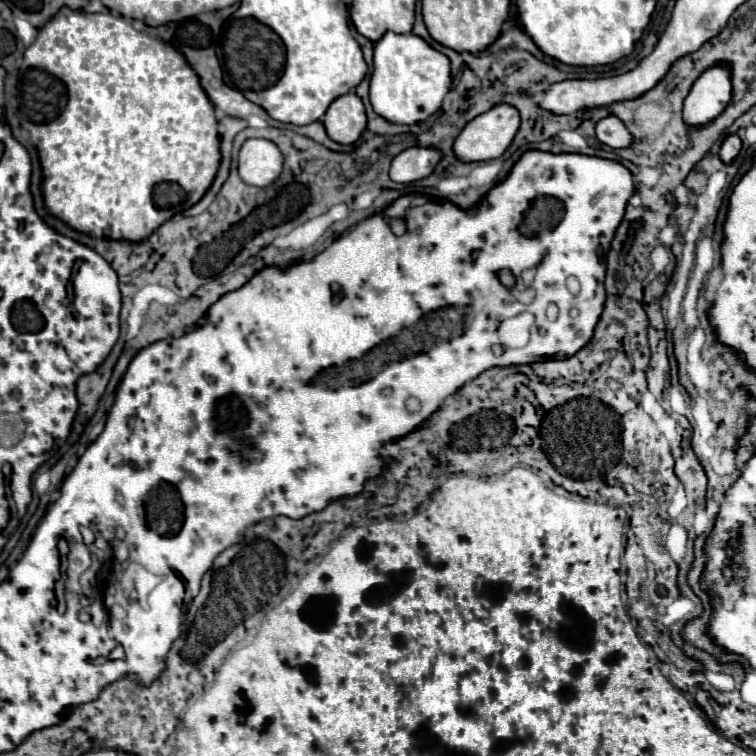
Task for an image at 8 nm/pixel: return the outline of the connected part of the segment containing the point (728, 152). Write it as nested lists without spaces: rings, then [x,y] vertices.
[[[728,135],[728,137],[722,141],[722,145],[720,145],[718,157],[720,157],[724,163],[730,163],[730,161],[738,155],[740,147],[742,147],[740,137],[738,137],[738,135]]]

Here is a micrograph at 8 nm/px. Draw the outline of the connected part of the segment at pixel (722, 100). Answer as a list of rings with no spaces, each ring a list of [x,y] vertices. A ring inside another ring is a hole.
[[[716,63],[708,67],[692,85],[684,99],[684,121],[688,125],[704,125],[724,111],[730,101],[730,67]]]

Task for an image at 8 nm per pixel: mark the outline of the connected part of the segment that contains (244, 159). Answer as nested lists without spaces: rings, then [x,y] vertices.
[[[246,139],[238,153],[238,175],[246,185],[266,187],[282,171],[282,153],[268,139]]]

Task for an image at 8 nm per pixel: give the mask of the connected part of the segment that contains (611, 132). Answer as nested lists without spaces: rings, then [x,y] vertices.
[[[608,115],[604,119],[600,119],[596,123],[596,137],[608,145],[608,147],[614,147],[614,149],[620,149],[620,147],[628,147],[632,143],[632,135],[630,131],[626,129],[626,125],[614,117],[614,115]]]

